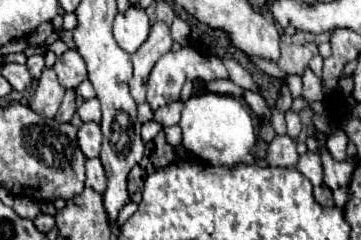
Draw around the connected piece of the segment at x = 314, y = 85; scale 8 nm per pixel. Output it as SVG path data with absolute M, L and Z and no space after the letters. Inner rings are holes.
M305 68L305 72L303 72L303 98L307 102L317 102L317 100L325 98L321 80L313 74L311 68Z

